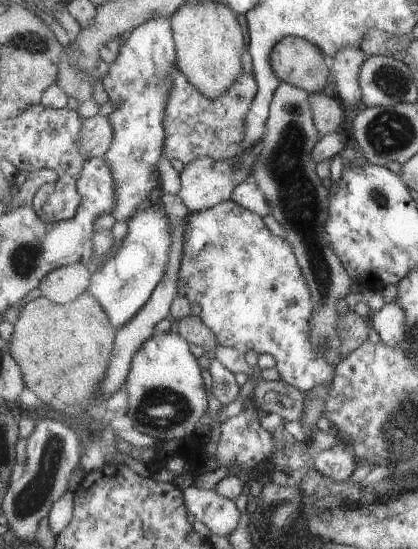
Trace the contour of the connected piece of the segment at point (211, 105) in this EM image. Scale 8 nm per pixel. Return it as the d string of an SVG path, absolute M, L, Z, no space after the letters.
M177 64L172 71L172 79L174 83L164 120L166 125L164 155L167 160L180 160L186 166L199 157L223 160L239 154L246 133L246 118L259 92L256 78L243 73L222 97L216 99L199 92Z

